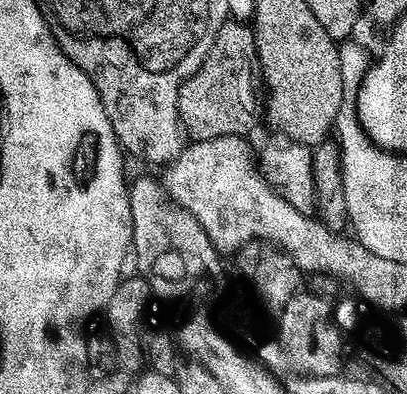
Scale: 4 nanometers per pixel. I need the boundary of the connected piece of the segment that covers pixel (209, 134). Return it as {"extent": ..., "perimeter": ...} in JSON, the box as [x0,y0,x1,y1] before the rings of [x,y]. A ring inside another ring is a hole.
{"extent":[178,20,260,140],"perimeter":[[[242,20],[223,22],[198,71],[190,75],[178,88],[178,116],[183,127],[189,133],[191,130],[195,134],[193,137],[198,140],[245,135],[245,130],[252,129],[254,121],[258,118],[257,86],[260,86],[260,82],[256,75],[259,70],[258,49],[254,43],[253,29]]]}

